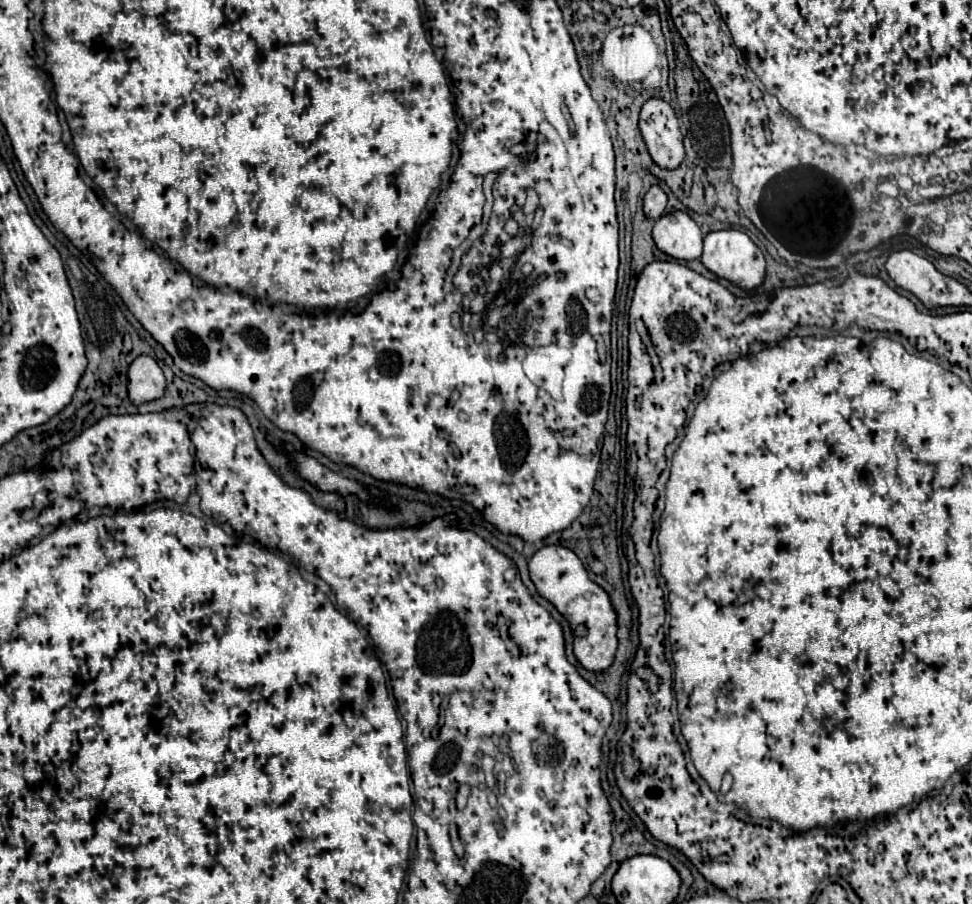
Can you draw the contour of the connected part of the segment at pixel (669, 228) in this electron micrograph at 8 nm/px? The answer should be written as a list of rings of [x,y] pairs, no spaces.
[[[685,211],[665,213],[653,227],[653,241],[679,261],[699,259],[703,251],[703,233]]]

